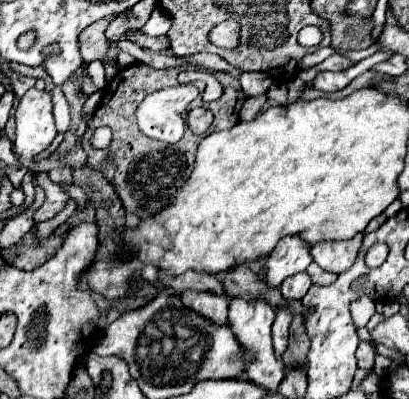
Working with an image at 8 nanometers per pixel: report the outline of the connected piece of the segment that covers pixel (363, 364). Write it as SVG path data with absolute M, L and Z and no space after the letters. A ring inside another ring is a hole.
M359 342L359 348L357 348L357 362L359 362L359 368L365 368L365 370L371 370L371 368L373 368L373 362L375 362L375 348L373 348L369 342Z

